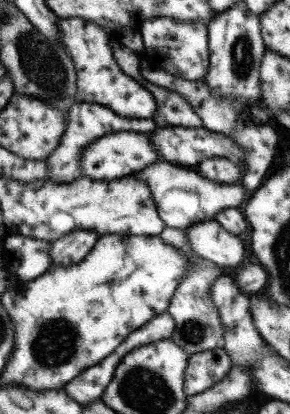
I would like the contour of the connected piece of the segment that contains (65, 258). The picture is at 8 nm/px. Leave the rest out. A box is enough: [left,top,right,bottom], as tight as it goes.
[47,229,99,269]

